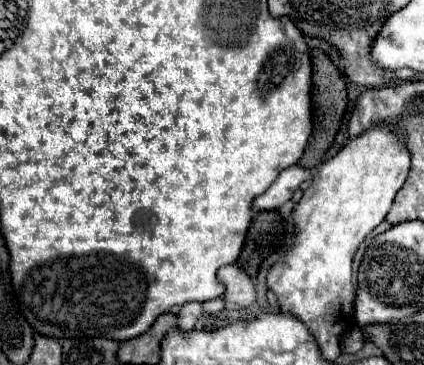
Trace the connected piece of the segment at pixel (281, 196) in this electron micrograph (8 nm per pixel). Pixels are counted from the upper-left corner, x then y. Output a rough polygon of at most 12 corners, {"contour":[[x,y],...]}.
{"contour":[[284,169],[276,181],[256,197],[256,211],[278,209],[292,199],[310,169]]}

